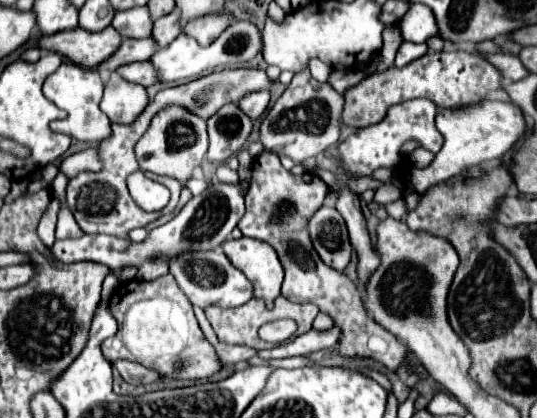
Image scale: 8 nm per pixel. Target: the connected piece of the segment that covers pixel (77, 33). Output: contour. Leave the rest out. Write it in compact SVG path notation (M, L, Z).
M76 27L72 31L62 31L56 35L42 37L40 49L56 51L60 55L66 55L76 65L96 69L112 53L118 51L120 43L122 43L122 35L112 27L106 27L96 33Z

